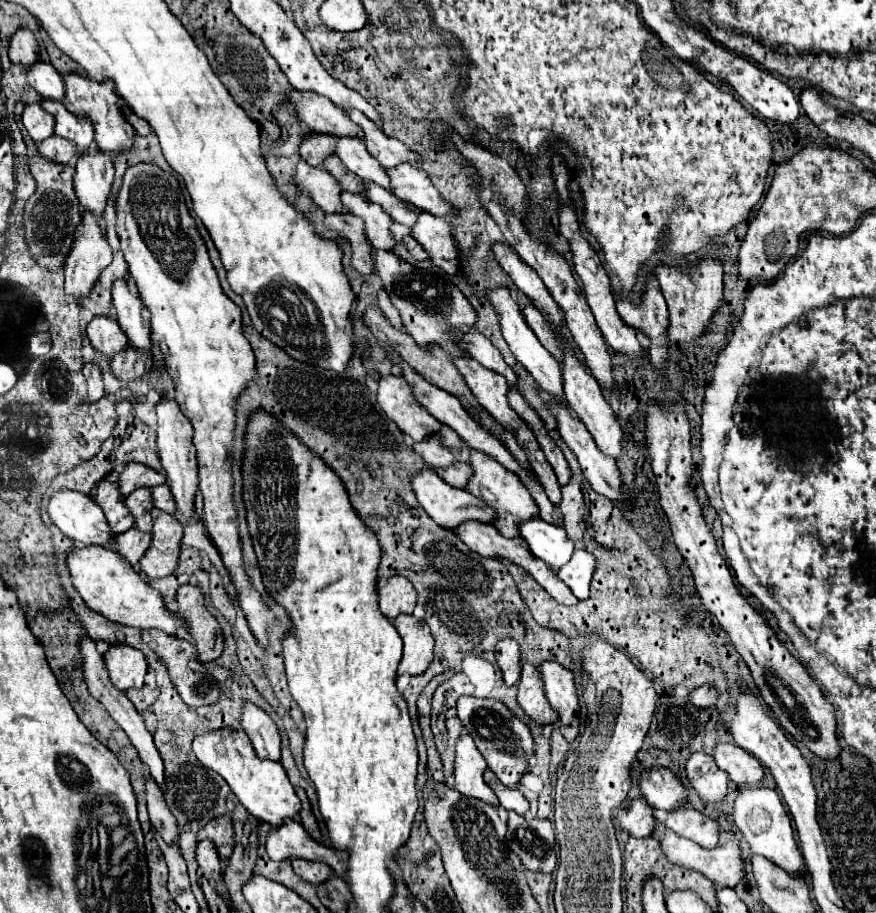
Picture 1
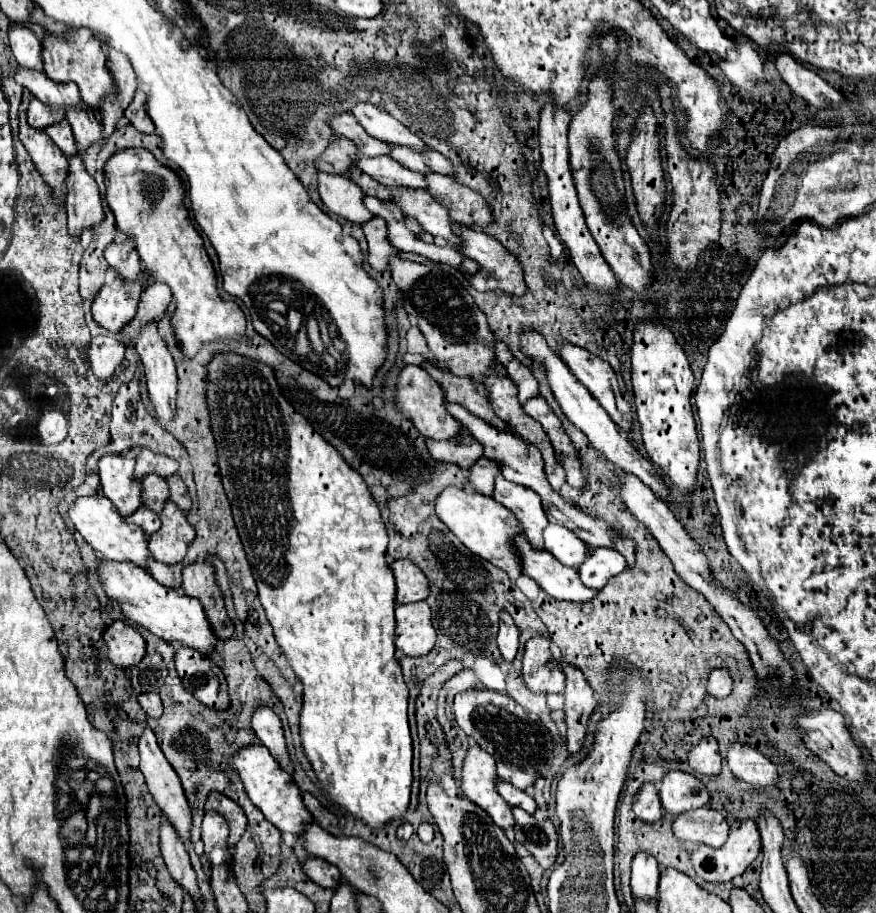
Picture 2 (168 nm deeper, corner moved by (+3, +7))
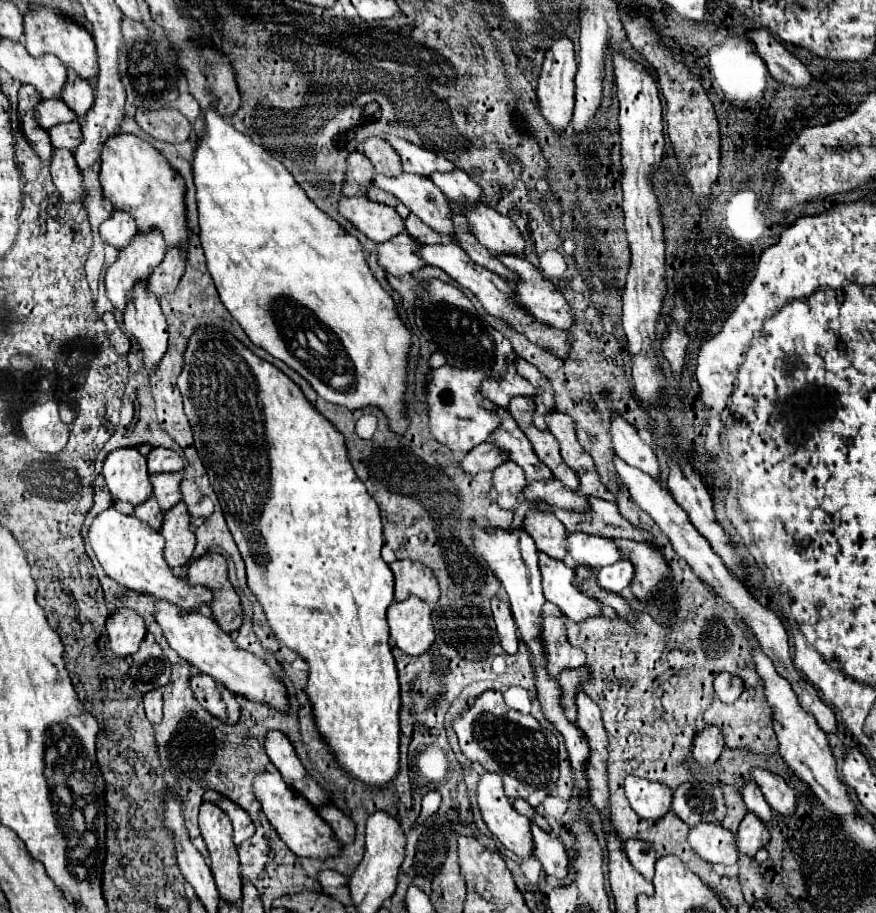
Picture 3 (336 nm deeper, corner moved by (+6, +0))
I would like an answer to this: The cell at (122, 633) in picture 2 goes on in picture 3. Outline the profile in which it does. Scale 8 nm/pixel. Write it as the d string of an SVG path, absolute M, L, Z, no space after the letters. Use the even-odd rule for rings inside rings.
M120 609L112 613L106 621L110 649L118 657L130 657L138 653L138 647L146 635L144 621L132 609Z

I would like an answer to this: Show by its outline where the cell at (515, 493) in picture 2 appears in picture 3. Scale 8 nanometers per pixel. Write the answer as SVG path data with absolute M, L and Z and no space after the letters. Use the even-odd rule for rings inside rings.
M528 509L524 515L524 531L536 541L538 551L552 559L564 559L562 541L566 537L566 527L552 515L540 509Z

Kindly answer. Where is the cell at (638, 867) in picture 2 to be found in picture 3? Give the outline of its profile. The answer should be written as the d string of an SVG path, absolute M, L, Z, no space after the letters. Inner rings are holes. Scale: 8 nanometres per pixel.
M628 841L624 851L626 851L628 861L632 863L632 867L638 869L638 873L646 881L652 881L652 877L654 877L654 863L656 863L654 849L650 849L650 845L642 845L640 841Z

